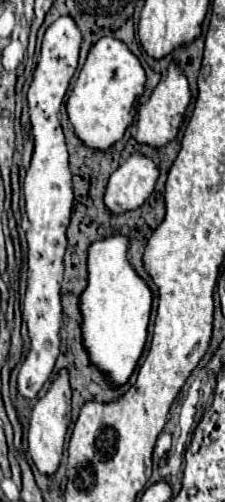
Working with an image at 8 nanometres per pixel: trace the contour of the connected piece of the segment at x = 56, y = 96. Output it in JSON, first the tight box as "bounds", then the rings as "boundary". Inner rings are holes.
{"bounds":[17,16,81,400],"boundary":[[[59,16],[47,30],[41,42],[41,54],[37,60],[37,68],[33,72],[33,82],[27,90],[29,114],[31,114],[31,132],[35,140],[33,158],[27,168],[27,176],[23,182],[25,194],[25,210],[29,218],[27,244],[29,244],[29,278],[27,278],[27,294],[23,302],[23,318],[29,328],[31,348],[19,370],[17,390],[23,398],[33,400],[45,382],[51,378],[59,356],[59,328],[61,328],[61,280],[63,280],[63,254],[67,248],[65,230],[69,226],[71,206],[73,206],[73,186],[71,186],[71,170],[67,160],[67,146],[63,128],[59,122],[59,110],[63,104],[63,96],[69,88],[69,80],[77,70],[81,46],[81,32],[77,24],[69,16]]]}

